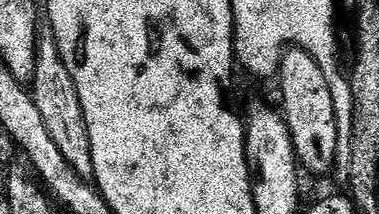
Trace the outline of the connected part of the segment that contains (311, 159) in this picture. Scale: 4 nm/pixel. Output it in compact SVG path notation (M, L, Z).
M290 50L281 60L282 104L280 111L292 134L294 153L303 169L326 176L338 164L337 116L333 108L331 80L317 64L315 57L301 50Z

